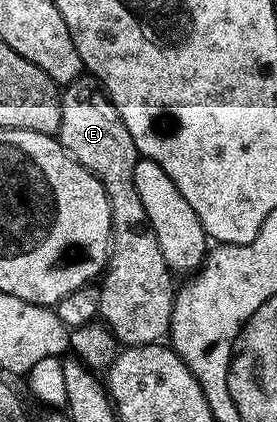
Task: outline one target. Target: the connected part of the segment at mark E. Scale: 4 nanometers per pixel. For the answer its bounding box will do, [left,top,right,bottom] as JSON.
[56,77,176,347]

